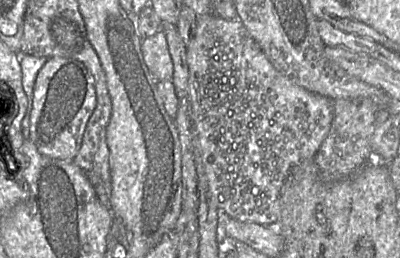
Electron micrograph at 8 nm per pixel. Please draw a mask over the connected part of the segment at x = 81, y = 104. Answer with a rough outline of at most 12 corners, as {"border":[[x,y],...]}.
{"border":[[50,58],[35,80],[29,139],[72,161],[95,107],[84,64]]}

